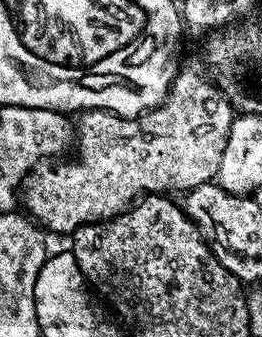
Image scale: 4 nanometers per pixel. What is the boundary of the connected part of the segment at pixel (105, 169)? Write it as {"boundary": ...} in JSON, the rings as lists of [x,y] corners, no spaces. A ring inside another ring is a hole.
{"boundary":[[[205,75],[194,85],[170,85],[165,100],[138,117],[120,117],[108,109],[82,112],[81,125],[79,121],[75,129],[77,158],[69,162],[58,160],[56,163],[38,164],[24,182],[23,205],[29,208],[28,216],[39,223],[42,230],[72,235],[82,225],[92,225],[95,221],[126,212],[142,195],[165,195],[170,192],[168,189],[188,191],[210,184],[219,171],[234,116],[231,103]]]}

